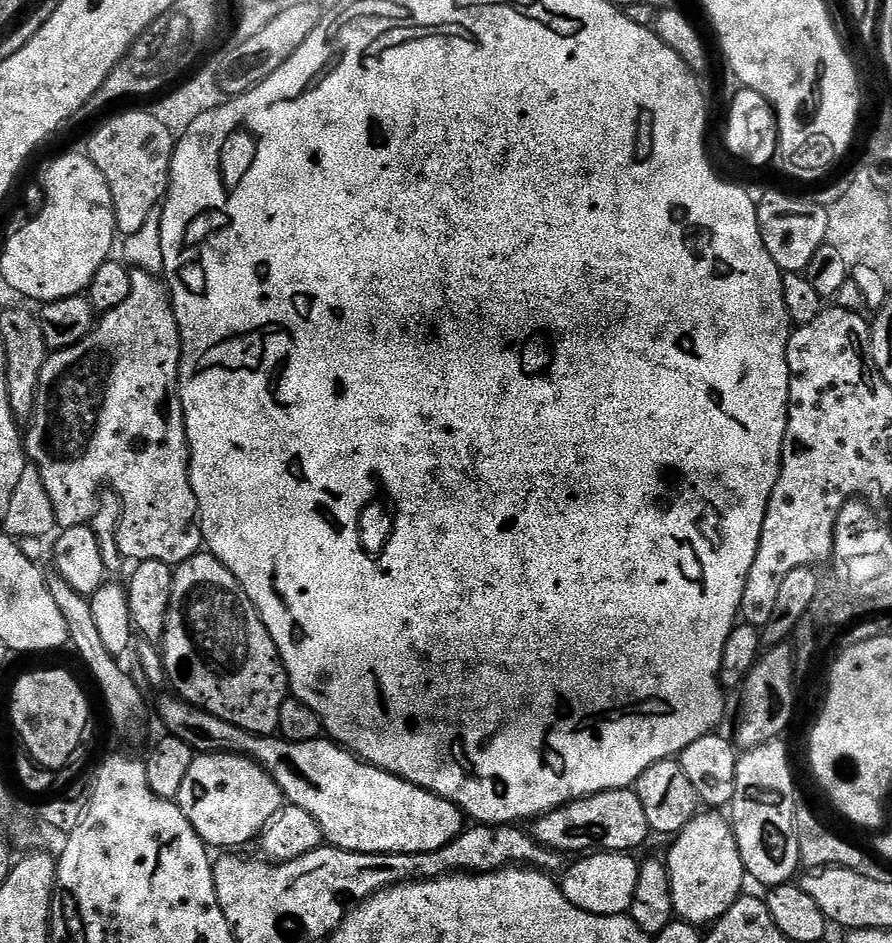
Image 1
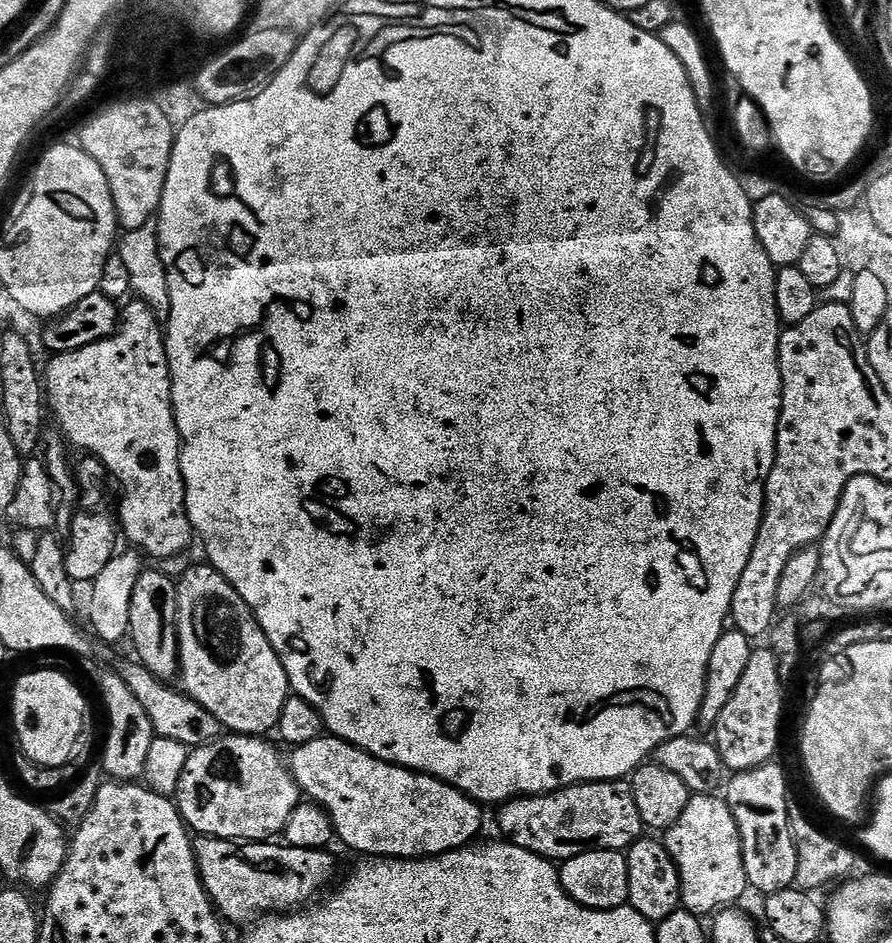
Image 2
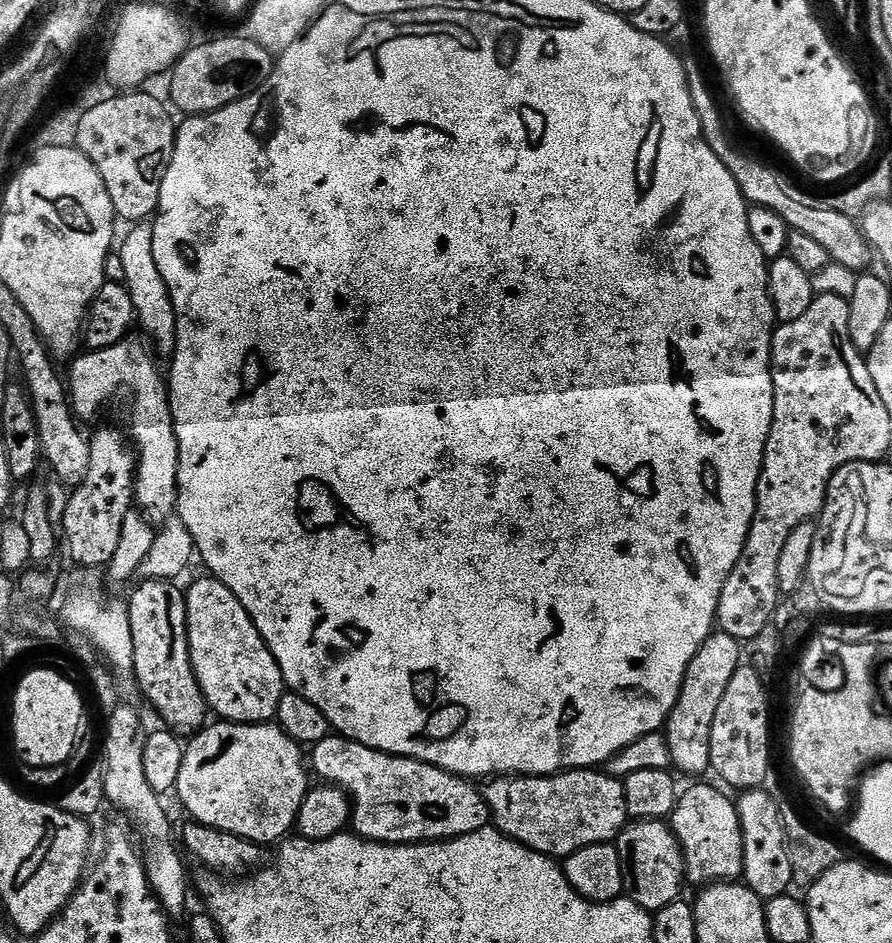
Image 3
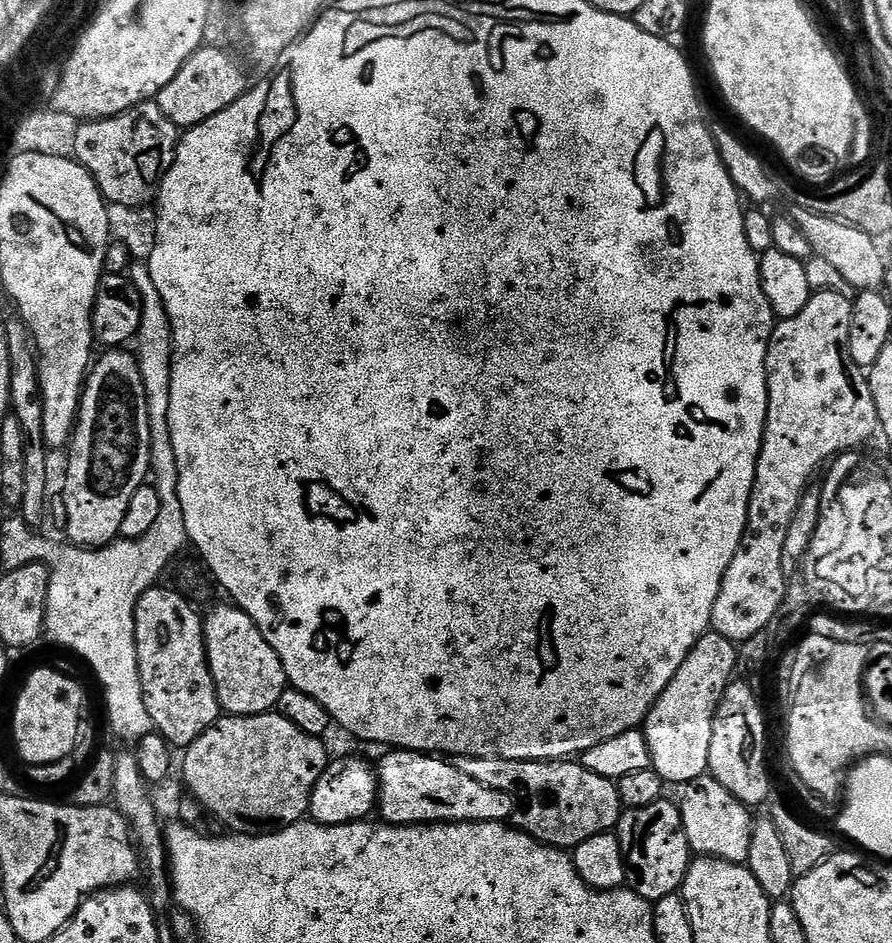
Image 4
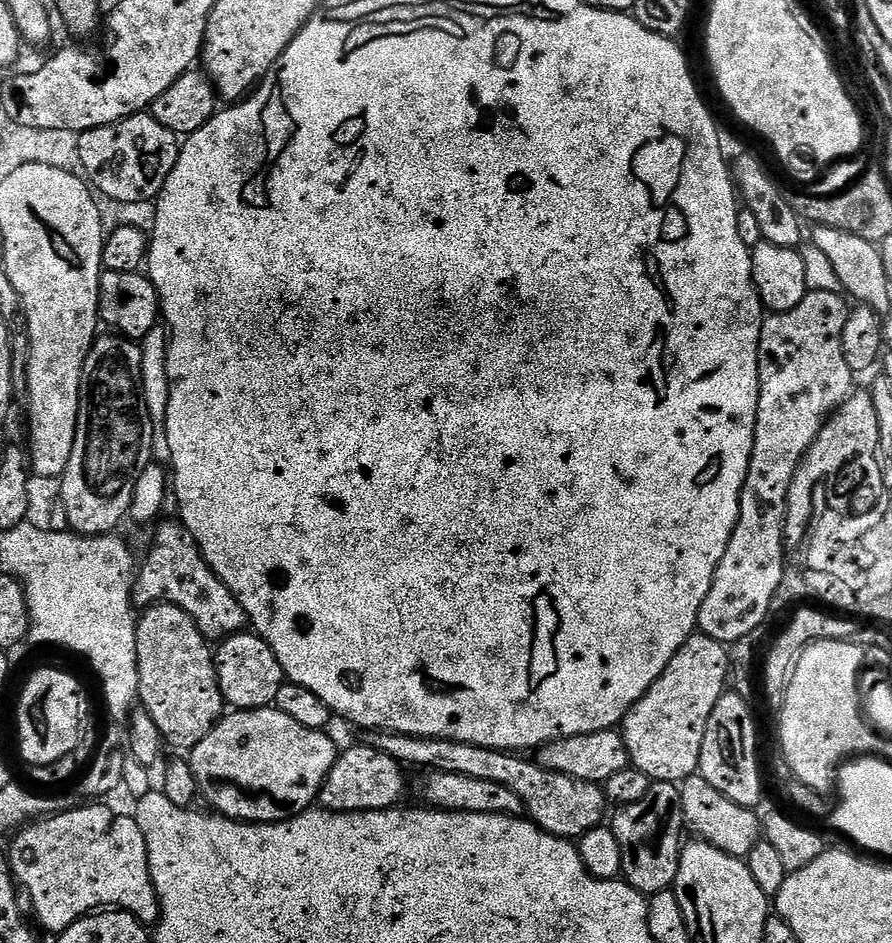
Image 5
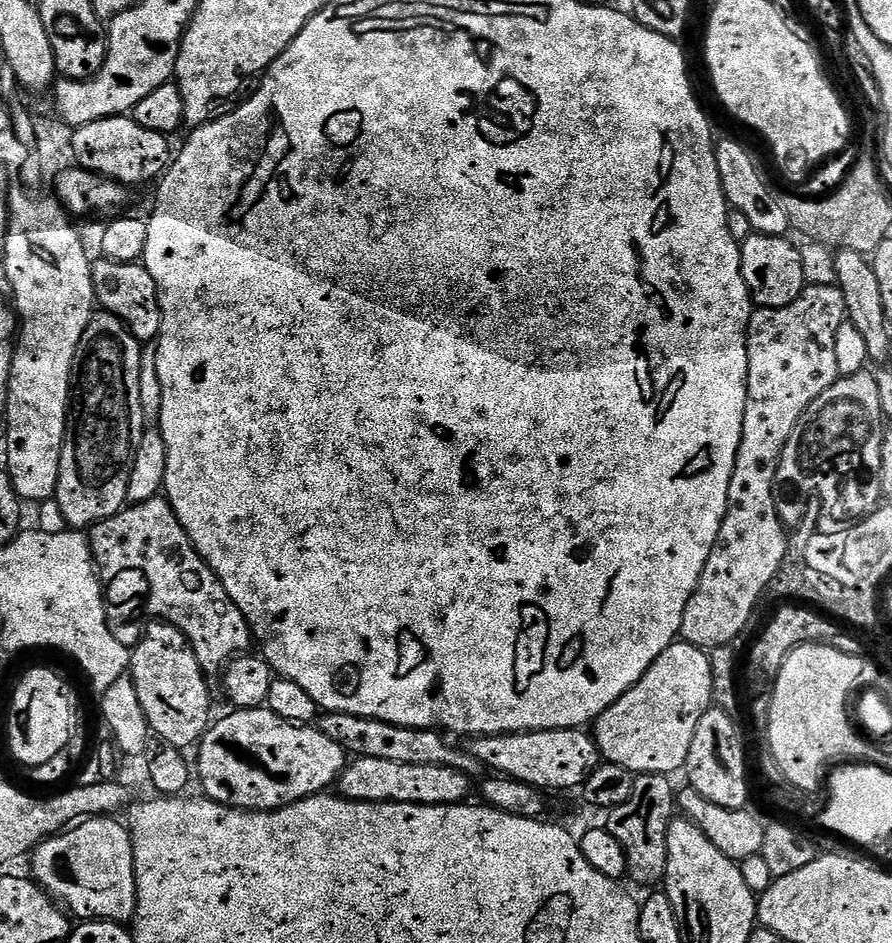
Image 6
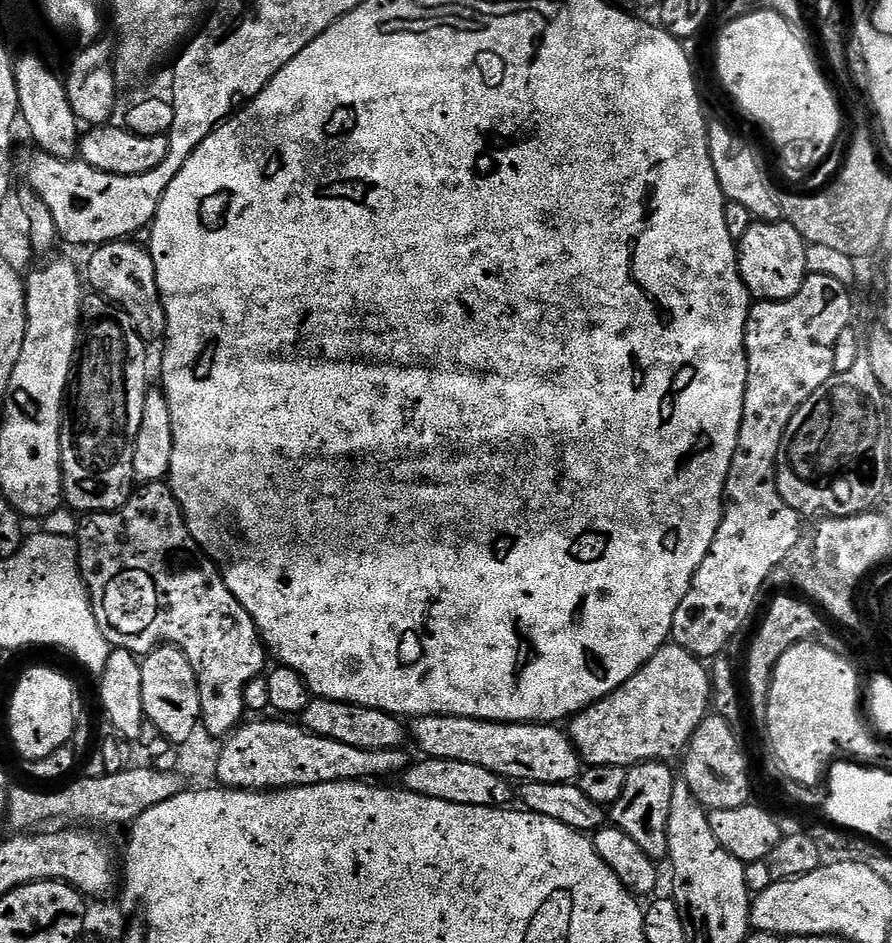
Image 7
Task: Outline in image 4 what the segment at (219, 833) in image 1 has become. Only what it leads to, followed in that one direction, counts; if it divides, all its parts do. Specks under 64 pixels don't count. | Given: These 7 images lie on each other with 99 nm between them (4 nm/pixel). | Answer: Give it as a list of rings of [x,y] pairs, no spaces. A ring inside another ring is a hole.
[[[275,710],[257,716],[221,715],[216,724],[188,745],[183,753],[187,791],[195,796],[205,813],[212,815],[213,812],[222,823],[232,827],[229,829],[240,834],[296,824],[308,816],[310,794],[328,765],[330,753],[324,749],[324,743],[321,737],[298,730],[294,722],[282,718]]]

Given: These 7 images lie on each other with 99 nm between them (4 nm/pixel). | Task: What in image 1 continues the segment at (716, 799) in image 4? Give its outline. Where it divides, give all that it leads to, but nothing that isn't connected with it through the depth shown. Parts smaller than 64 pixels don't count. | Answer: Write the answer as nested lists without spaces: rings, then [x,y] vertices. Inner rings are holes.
[[[712,810],[698,814],[669,843],[673,843],[668,848],[668,856],[666,855],[672,911],[688,924],[715,924],[745,891],[746,873],[736,836],[732,832],[731,823],[720,816],[723,815]]]

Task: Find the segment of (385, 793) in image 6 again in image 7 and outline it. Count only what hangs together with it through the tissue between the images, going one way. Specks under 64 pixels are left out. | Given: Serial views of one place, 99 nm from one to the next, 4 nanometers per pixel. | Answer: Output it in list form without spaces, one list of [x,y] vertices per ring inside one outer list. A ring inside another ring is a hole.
[[[420,758],[420,761],[409,763],[402,773],[403,791],[438,798],[442,802],[454,802],[458,806],[486,806],[502,808],[509,803],[513,785],[503,776],[486,770],[486,766],[474,766],[470,762],[454,762],[450,758]]]

